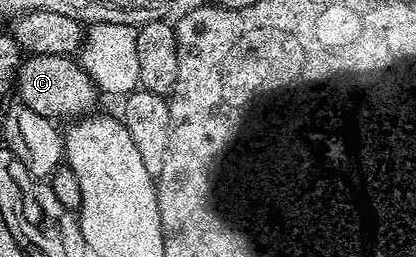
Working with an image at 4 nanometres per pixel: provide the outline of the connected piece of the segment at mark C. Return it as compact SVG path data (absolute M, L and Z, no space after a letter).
M31 54L19 65L16 79L16 98L21 105L27 106L32 112L45 118L77 120L89 115L97 107L94 105L100 98L100 91L88 72L82 70L82 67L73 57Z

